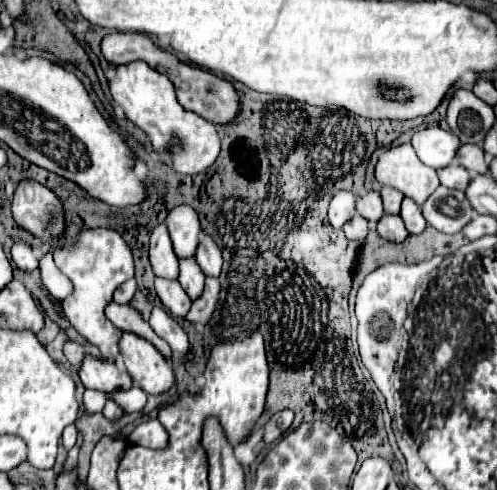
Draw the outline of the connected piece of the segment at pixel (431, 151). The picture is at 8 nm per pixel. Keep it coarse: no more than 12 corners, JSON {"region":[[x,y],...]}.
{"region":[[426,127],[412,137],[418,159],[448,167],[460,139],[442,127]]}

